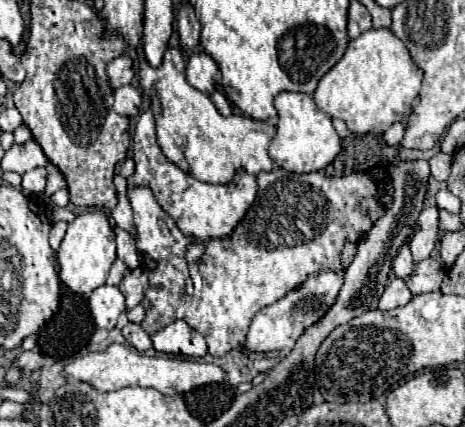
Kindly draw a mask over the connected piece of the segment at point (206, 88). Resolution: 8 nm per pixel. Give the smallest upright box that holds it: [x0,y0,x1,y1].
[186,51,218,93]

